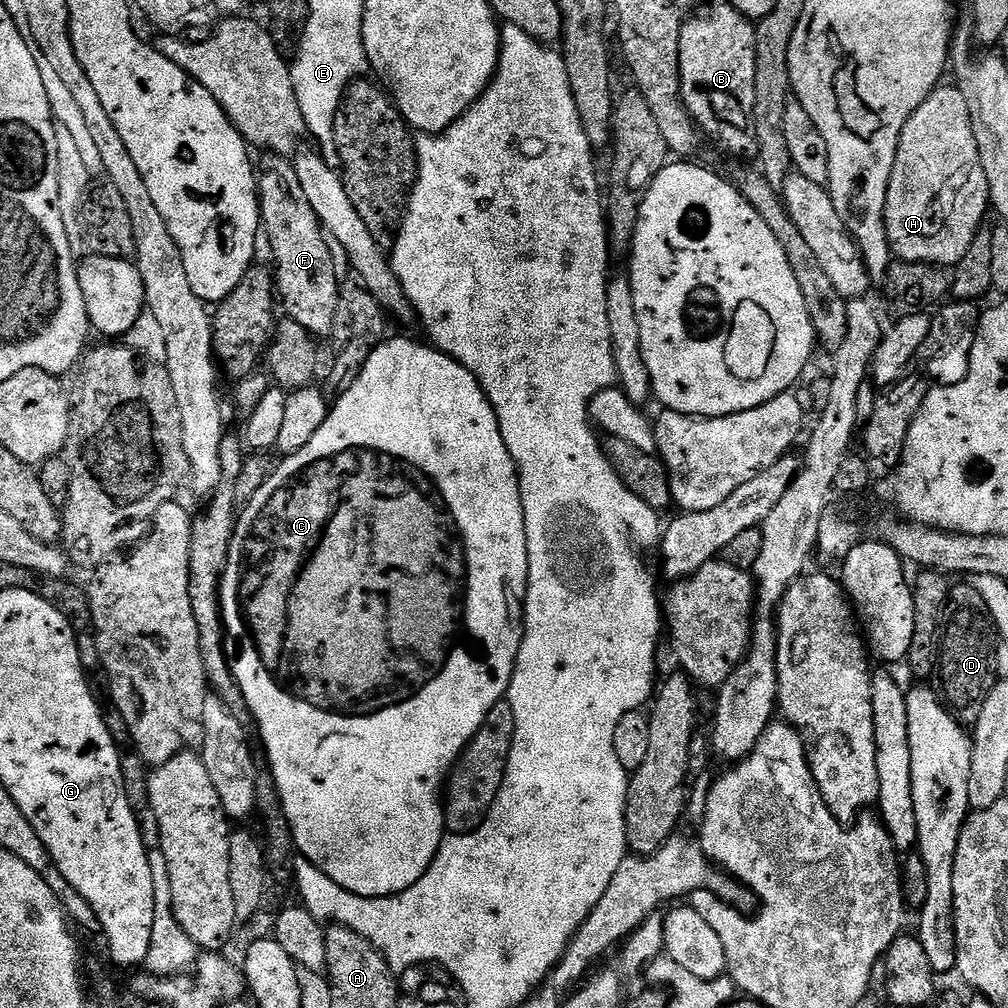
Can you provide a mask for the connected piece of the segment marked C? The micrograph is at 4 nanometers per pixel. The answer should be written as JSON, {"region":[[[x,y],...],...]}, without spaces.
{"region":[[[385,339],[370,354],[364,372],[358,374],[355,388],[339,397],[340,404],[333,403],[330,408],[330,418],[316,436],[310,439],[305,451],[296,452],[285,459],[284,468],[273,467],[272,477],[262,486],[260,495],[251,504],[239,509],[238,519],[232,529],[232,540],[228,543],[228,561],[224,566],[224,575],[220,577],[220,614],[224,618],[224,653],[228,655],[228,666],[232,669],[234,678],[246,698],[248,708],[252,711],[255,727],[260,727],[260,736],[264,739],[262,745],[266,753],[267,766],[276,780],[276,788],[280,792],[286,818],[292,828],[292,840],[295,851],[305,856],[314,867],[322,870],[338,886],[350,890],[359,896],[393,896],[404,892],[434,862],[440,844],[446,839],[444,827],[444,805],[442,789],[453,771],[454,765],[461,759],[468,743],[478,734],[482,722],[486,722],[486,714],[496,704],[501,703],[508,695],[508,687],[516,672],[518,650],[524,637],[524,596],[528,593],[528,547],[526,546],[526,518],[522,508],[520,493],[520,476],[516,473],[514,458],[510,458],[510,450],[506,450],[506,442],[502,442],[502,430],[498,426],[498,418],[482,390],[482,386],[456,360],[451,360],[444,352],[427,343],[419,344],[416,340]]]}

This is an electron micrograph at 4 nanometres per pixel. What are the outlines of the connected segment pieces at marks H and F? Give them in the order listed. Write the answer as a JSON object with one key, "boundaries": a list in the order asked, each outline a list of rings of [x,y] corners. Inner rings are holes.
{"boundaries":[[[[938,86],[928,99],[922,101],[918,110],[914,110],[898,142],[884,211],[886,238],[897,261],[955,266],[962,262],[966,250],[970,250],[970,242],[974,242],[974,238],[985,227],[984,215],[990,212],[986,170],[982,170],[978,142],[974,142],[970,106],[966,106],[966,98],[962,98],[959,87],[944,87]]],[[[268,156],[264,165],[258,168],[258,195],[260,198],[260,223],[263,235],[268,235],[268,244],[272,247],[272,256],[276,259],[274,267],[274,288],[278,293],[279,303],[286,311],[287,319],[298,322],[313,336],[327,337],[332,330],[336,313],[341,311],[340,280],[336,277],[336,260],[332,257],[333,245],[323,228],[320,227],[318,214],[314,214],[314,206],[306,199],[302,191],[302,182],[298,182],[295,163],[284,156]]]]}

